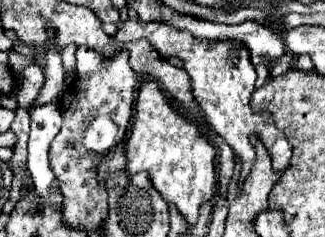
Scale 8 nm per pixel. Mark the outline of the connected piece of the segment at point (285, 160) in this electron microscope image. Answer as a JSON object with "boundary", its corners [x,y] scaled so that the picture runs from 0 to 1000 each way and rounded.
{"boundary":[[[422,84],[385,93],[354,152],[354,169],[366,177],[403,177],[428,160],[452,160],[495,236],[545,236],[563,253],[563,287],[575,295],[594,346],[594,405],[612,430],[637,523],[662,549],[662,565],[692,582],[692,599],[717,624],[723,658],[742,667],[748,692],[742,759],[760,751],[778,692],[785,641],[766,591],[766,574],[778,565],[822,616],[840,675],[840,709],[852,726],[871,726],[889,700],[895,608],[883,599],[877,565],[840,523],[828,473],[778,473],[778,456],[766,447],[766,405],[785,380],[791,312],[785,312],[785,278],[766,253],[766,211],[754,203],[754,186],[729,186],[723,169],[711,177],[606,169],[600,152],[582,152],[582,135],[551,135],[545,118],[520,118],[520,101],[434,101]]]}

